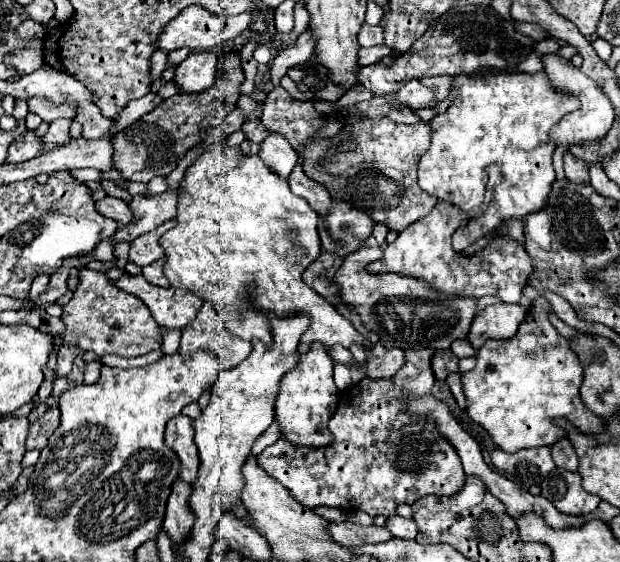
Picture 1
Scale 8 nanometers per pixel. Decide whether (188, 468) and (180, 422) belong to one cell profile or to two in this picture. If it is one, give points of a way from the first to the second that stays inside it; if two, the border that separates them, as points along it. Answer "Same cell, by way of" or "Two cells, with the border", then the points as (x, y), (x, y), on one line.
Same cell, by way of (183, 454), (187, 439)

